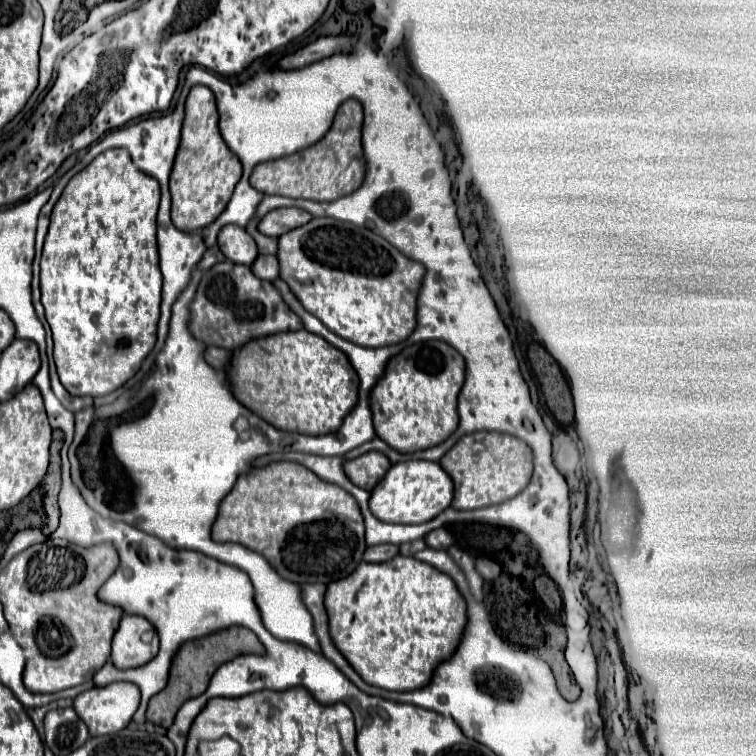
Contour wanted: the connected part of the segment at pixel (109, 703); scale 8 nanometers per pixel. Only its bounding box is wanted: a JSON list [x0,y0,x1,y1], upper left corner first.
[73,682,139,736]

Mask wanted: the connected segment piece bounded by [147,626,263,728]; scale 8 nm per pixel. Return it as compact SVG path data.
M231 626L231 628L225 628L225 630L217 630L209 636L203 636L203 638L197 638L197 640L189 640L185 642L173 662L171 662L171 670L169 670L169 682L167 686L153 696L153 700L149 702L149 708L147 708L147 720L151 720L153 724L159 724L163 728L169 728L179 706L193 698L193 696L199 696L207 690L207 684L209 684L209 678L213 676L213 672L227 660L233 660L235 656L239 654L263 654L263 646L261 642L257 640L257 636L243 628L243 626Z

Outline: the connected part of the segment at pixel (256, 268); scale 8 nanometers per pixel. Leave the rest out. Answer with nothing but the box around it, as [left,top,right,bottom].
[251,256,279,280]

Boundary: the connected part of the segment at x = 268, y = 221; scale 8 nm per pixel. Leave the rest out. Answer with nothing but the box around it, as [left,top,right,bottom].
[257,208,313,236]

